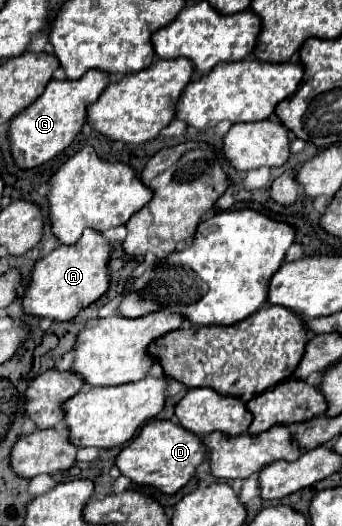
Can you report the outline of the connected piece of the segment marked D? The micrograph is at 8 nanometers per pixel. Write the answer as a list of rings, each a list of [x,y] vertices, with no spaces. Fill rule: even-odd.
[[[148,421],[140,433],[120,451],[116,457],[116,465],[122,475],[130,477],[138,487],[150,487],[162,493],[176,493],[184,487],[196,473],[198,465],[208,459],[208,447],[202,443],[198,435],[184,429],[172,421]]]

